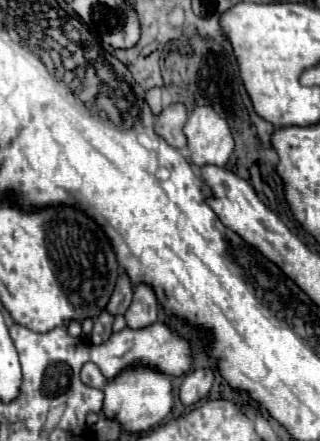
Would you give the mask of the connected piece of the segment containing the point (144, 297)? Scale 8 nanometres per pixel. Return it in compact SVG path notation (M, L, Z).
M137 284L133 302L131 302L129 310L125 312L127 326L143 328L143 326L149 326L151 322L155 322L157 316L159 316L159 302L157 302L153 288L149 284Z

